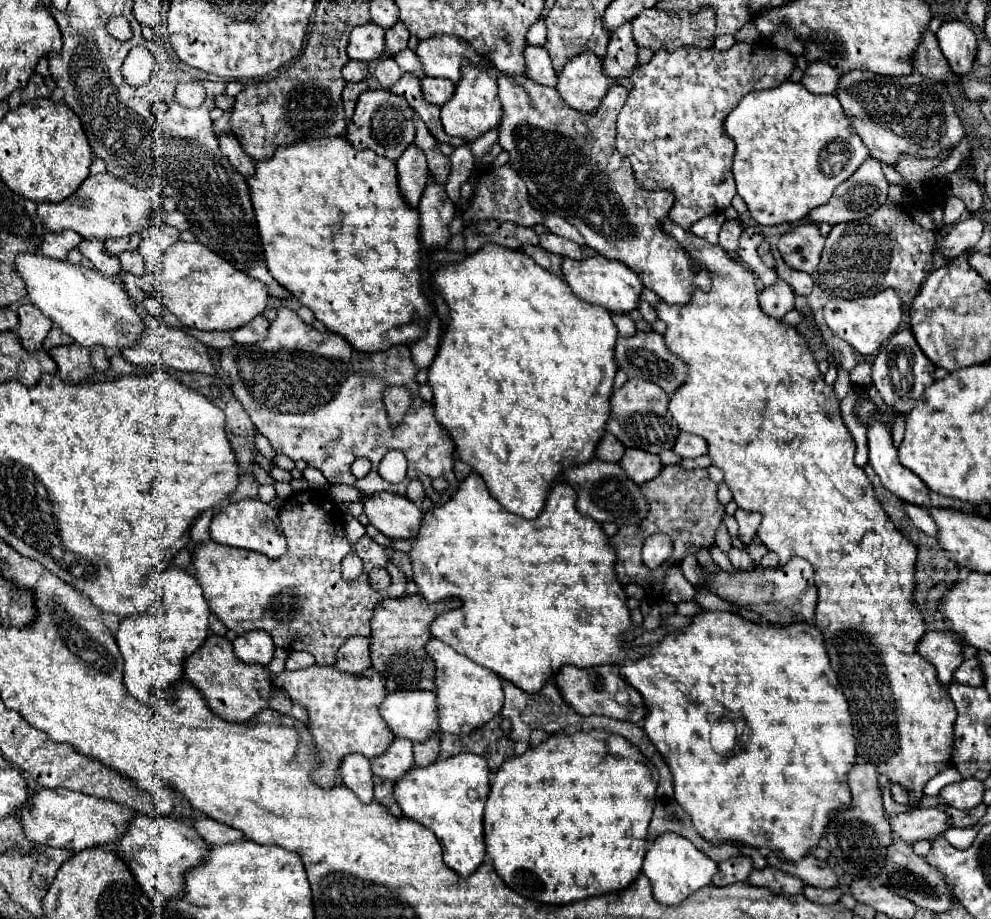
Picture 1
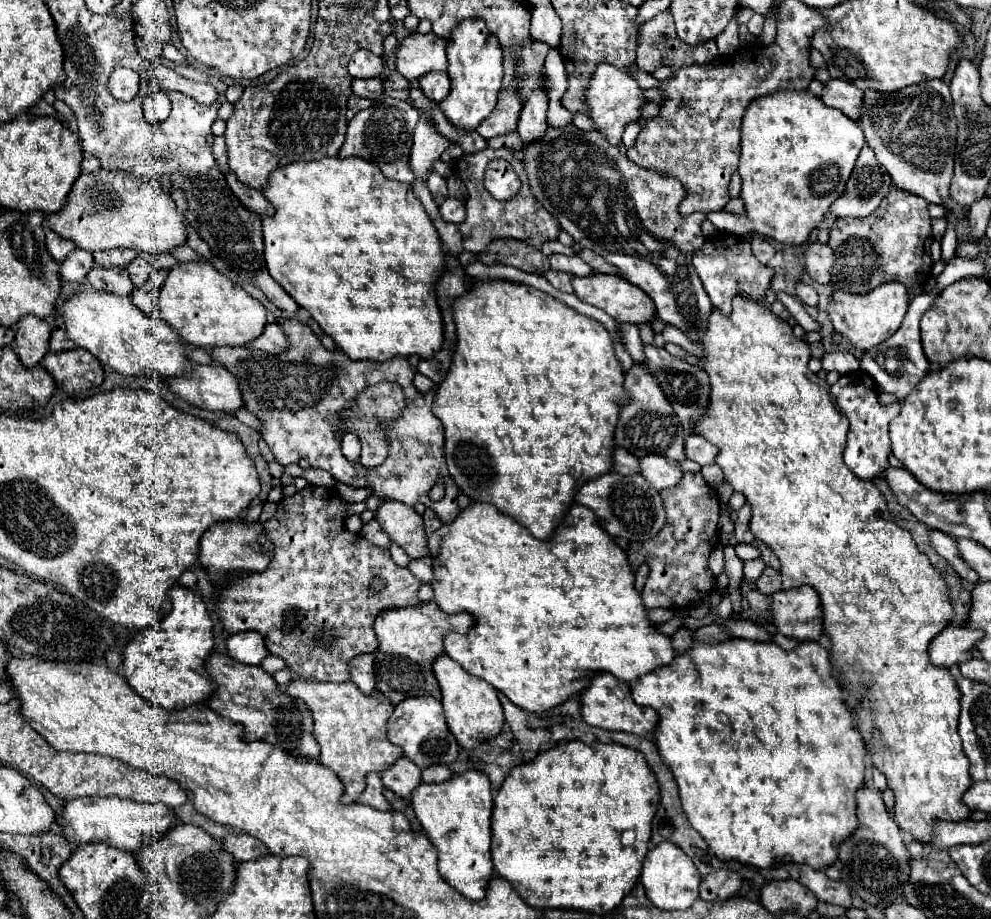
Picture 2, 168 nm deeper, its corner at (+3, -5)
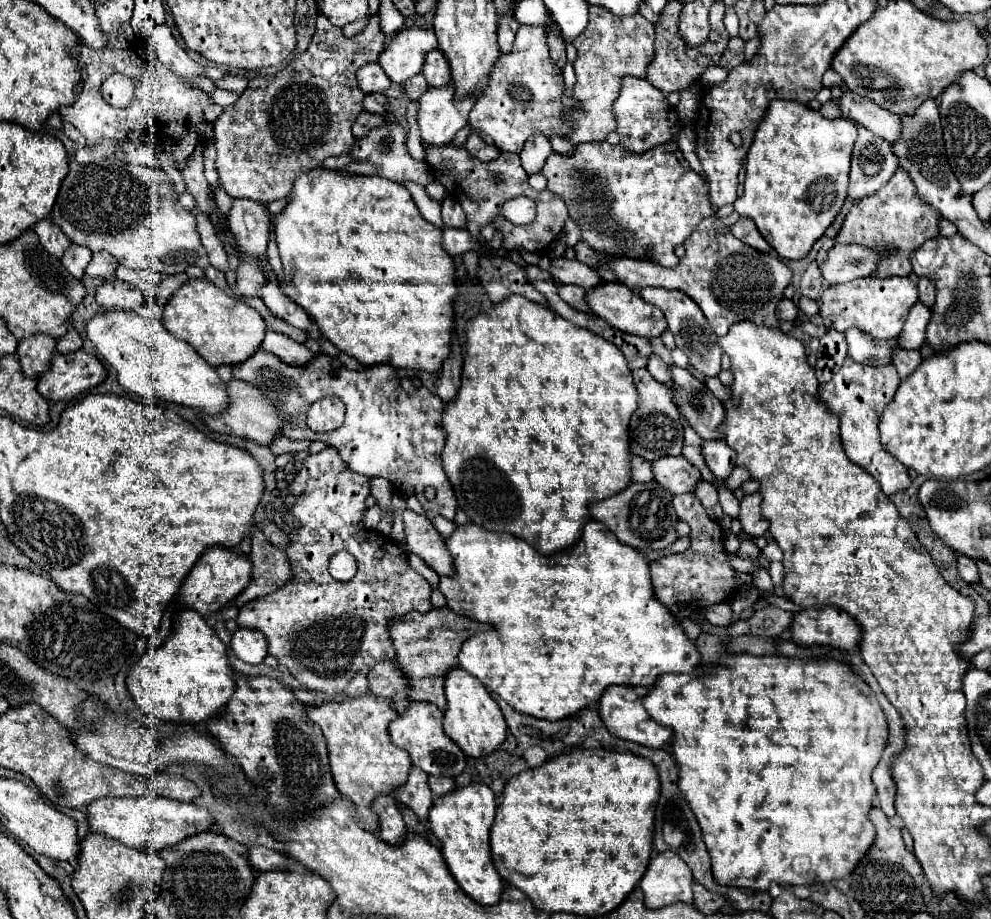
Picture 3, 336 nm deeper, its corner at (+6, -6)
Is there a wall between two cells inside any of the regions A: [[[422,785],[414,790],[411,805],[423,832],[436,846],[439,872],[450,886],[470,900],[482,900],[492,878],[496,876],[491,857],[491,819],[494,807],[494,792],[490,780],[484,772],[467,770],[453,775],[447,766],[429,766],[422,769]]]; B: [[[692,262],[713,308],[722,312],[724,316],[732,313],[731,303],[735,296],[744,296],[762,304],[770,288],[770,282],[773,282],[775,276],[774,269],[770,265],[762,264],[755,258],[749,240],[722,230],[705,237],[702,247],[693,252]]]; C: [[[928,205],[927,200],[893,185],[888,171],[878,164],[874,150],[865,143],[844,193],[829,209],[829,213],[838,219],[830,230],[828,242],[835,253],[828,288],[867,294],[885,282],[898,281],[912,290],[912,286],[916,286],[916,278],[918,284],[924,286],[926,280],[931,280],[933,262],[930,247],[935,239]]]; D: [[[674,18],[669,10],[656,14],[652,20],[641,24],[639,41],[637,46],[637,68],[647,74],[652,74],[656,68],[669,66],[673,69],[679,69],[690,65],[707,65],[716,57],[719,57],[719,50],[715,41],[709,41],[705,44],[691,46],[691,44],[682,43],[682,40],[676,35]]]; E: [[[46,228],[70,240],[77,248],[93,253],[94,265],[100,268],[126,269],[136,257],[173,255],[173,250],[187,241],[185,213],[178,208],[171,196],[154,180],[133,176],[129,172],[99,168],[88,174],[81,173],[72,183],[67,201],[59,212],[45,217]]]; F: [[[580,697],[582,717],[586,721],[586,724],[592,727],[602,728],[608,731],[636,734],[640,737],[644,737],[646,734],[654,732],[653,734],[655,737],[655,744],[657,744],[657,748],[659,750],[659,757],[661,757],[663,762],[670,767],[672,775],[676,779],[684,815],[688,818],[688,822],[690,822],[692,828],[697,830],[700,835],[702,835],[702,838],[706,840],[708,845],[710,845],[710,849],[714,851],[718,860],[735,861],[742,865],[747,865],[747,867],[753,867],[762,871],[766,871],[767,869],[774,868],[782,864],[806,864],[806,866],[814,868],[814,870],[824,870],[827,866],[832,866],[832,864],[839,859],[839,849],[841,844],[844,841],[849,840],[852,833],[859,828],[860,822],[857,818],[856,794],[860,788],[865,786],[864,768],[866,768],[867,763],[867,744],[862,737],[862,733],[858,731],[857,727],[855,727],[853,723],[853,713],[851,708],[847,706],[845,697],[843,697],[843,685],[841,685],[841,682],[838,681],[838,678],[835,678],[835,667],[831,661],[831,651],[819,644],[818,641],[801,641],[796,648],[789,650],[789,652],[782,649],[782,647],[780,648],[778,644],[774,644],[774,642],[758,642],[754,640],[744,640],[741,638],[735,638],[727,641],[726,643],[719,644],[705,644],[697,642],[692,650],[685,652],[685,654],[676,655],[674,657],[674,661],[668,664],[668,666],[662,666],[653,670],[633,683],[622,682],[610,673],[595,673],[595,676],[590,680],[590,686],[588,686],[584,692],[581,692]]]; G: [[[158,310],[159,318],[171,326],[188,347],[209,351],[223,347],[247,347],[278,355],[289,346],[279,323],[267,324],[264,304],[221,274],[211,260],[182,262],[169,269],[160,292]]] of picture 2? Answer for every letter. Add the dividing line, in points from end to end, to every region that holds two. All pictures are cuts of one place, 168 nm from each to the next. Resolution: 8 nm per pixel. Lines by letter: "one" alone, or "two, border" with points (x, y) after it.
A: two, border (453, 775), (451, 778), (440, 783), (423, 783)
B: one
C: two, border (892, 184), (877, 206), (867, 215), (863, 217), (846, 216), (838, 218)
D: one
E: two, border (92, 252), (111, 247), (128, 247), (140, 255)
F: two, border (631, 683), (632, 698), (639, 704), (651, 707), (658, 716), (654, 731)
G: two, border (266, 323), (261, 334), (246, 346)

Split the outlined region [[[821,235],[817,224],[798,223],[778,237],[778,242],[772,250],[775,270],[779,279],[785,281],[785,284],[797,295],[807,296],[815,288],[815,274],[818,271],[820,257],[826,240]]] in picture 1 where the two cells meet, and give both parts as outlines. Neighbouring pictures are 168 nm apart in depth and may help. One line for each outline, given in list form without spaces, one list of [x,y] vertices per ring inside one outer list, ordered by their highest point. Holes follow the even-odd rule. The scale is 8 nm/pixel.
[[[798,223],[778,237],[774,247],[785,266],[815,276],[826,238],[814,223]]]
[[[773,248],[772,252],[774,255],[775,270],[779,279],[785,281],[785,284],[797,295],[809,295],[815,288],[815,276],[786,267],[782,257],[778,254],[778,250]]]

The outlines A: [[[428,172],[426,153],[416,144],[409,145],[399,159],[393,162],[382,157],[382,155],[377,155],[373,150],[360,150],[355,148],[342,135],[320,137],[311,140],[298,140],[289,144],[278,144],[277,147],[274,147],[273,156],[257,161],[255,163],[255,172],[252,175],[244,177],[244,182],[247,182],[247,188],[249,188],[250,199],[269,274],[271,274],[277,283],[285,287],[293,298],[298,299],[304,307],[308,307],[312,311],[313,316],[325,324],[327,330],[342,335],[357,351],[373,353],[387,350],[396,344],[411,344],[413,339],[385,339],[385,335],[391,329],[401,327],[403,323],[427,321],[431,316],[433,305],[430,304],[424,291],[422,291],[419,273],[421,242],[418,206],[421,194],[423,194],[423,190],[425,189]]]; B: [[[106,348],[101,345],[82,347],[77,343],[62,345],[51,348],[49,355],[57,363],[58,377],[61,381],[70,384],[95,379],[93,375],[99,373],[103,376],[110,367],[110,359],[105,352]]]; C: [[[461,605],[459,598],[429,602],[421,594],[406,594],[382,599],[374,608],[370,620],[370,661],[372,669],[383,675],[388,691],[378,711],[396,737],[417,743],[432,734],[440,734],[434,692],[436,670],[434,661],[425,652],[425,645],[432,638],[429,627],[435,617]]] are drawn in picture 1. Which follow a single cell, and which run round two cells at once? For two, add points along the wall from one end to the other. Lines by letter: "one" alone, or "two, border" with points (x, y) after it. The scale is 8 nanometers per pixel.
A: two, border (394, 162), (397, 191), (401, 199), (411, 209), (417, 210)
B: one
C: two, border (388, 691), (399, 688), (433, 691)

